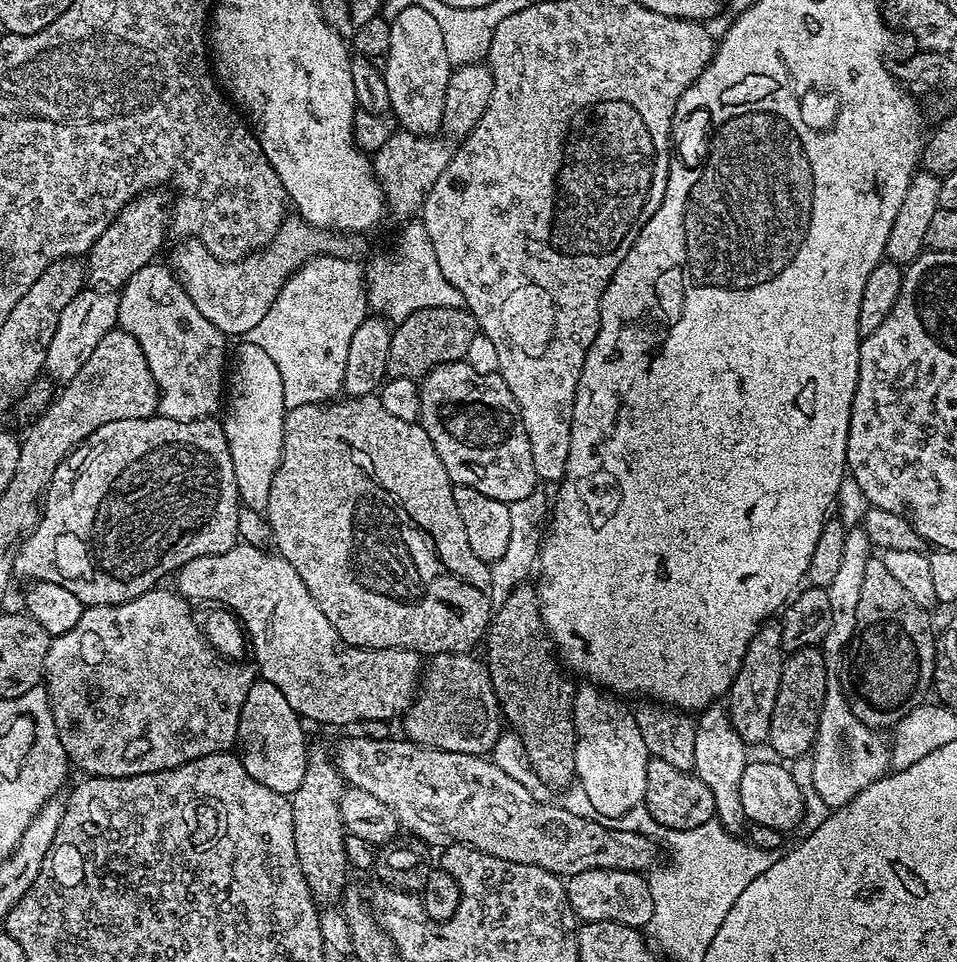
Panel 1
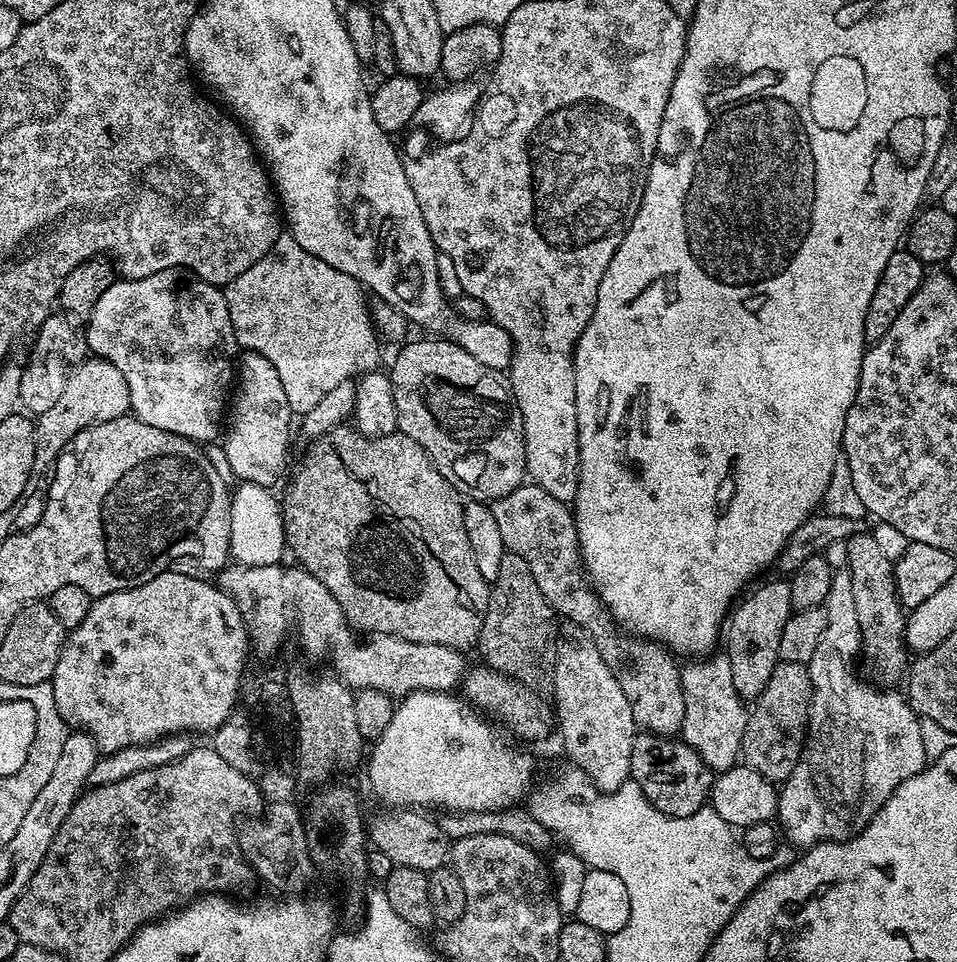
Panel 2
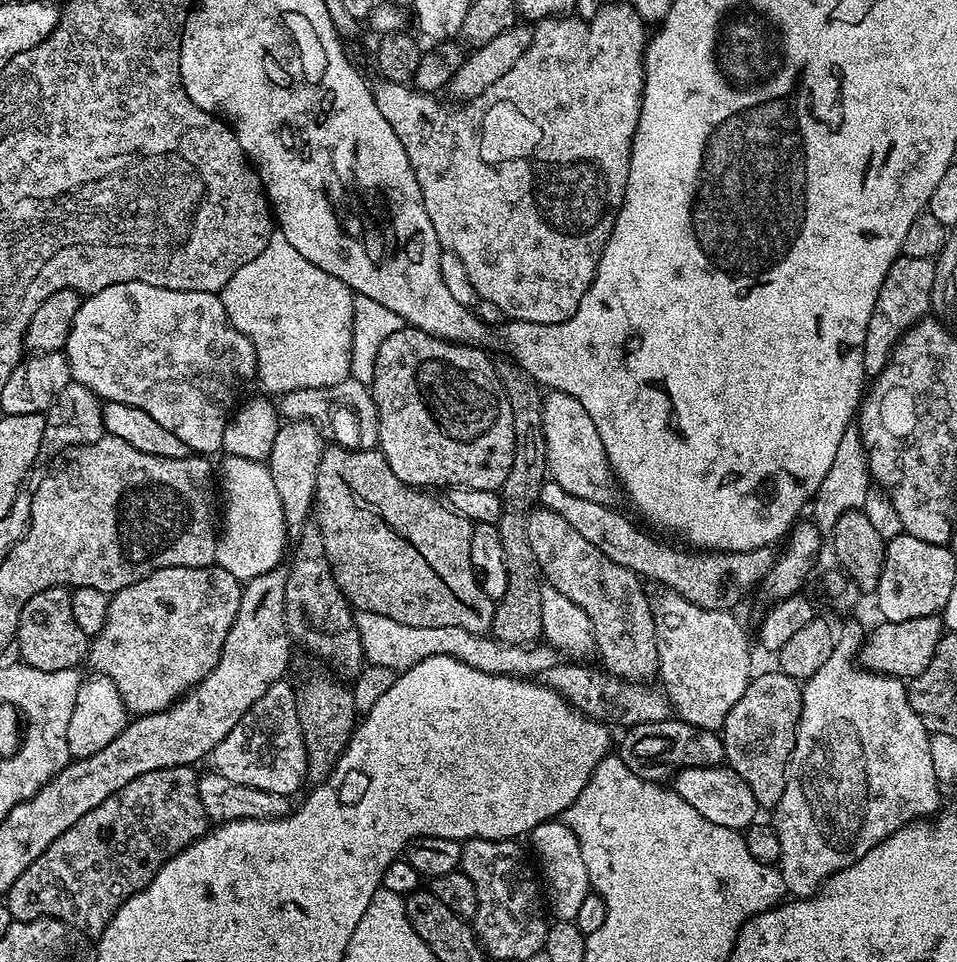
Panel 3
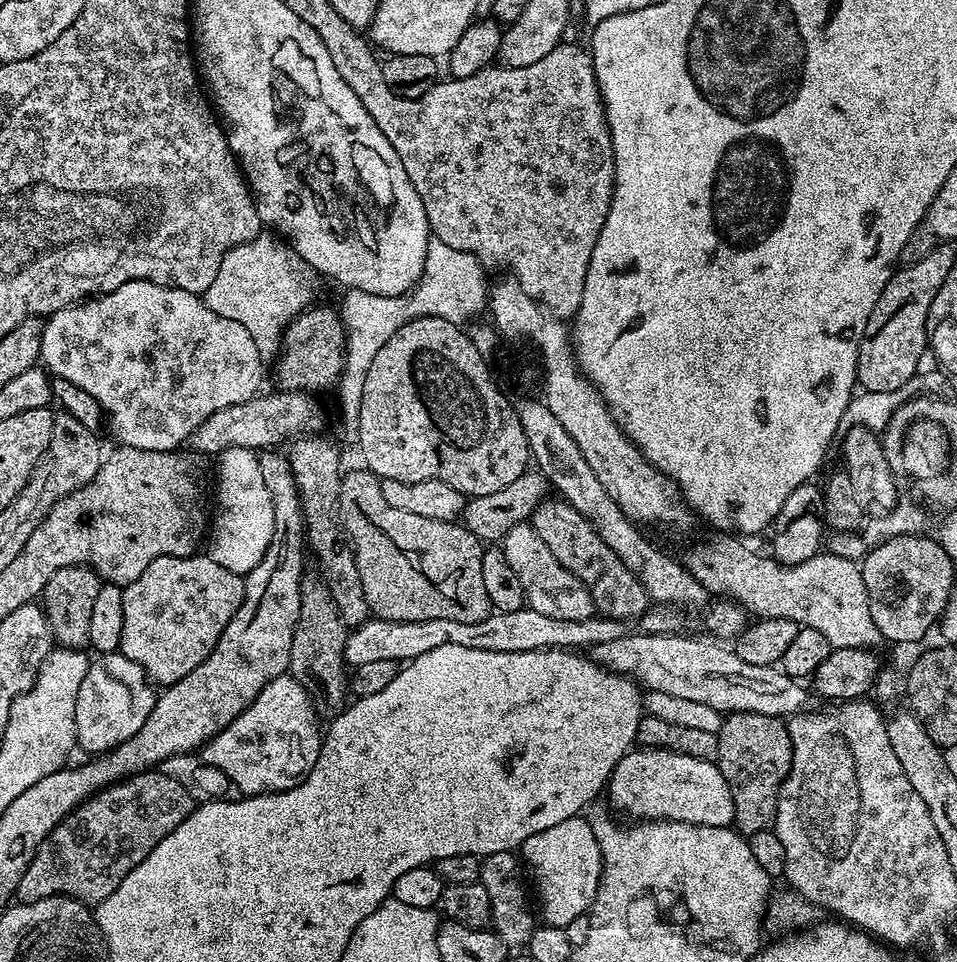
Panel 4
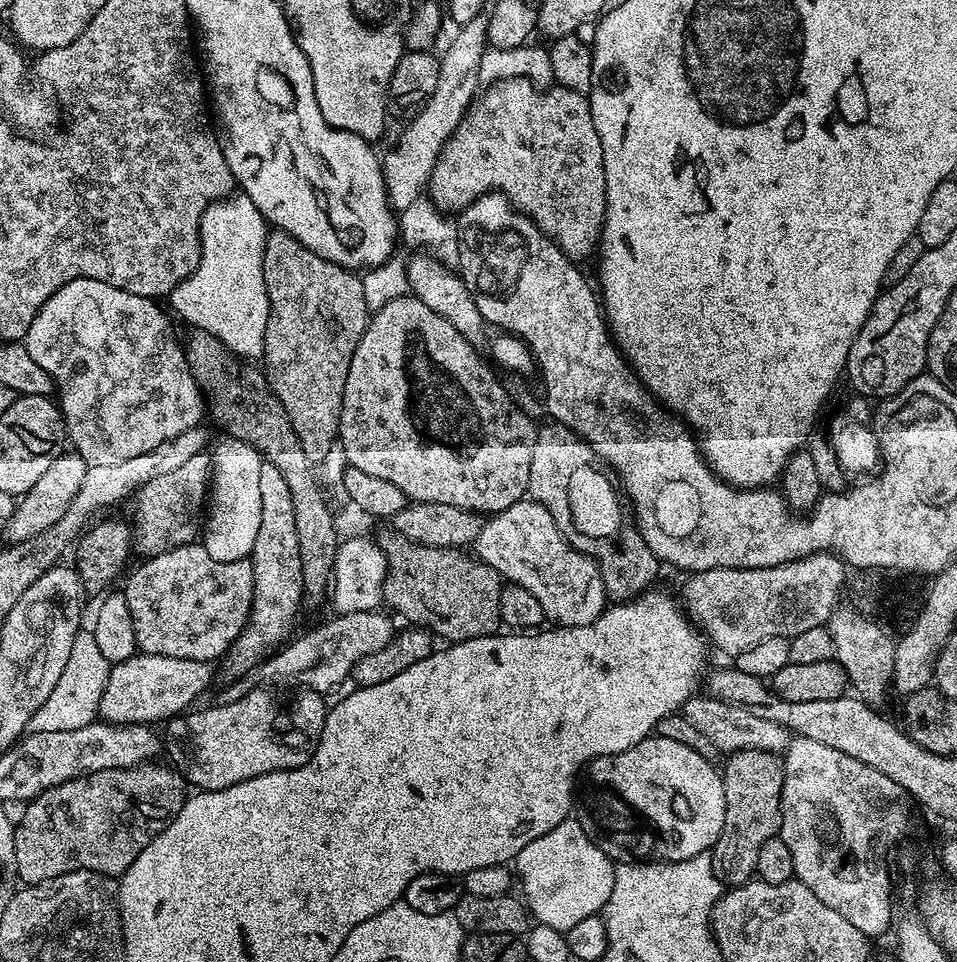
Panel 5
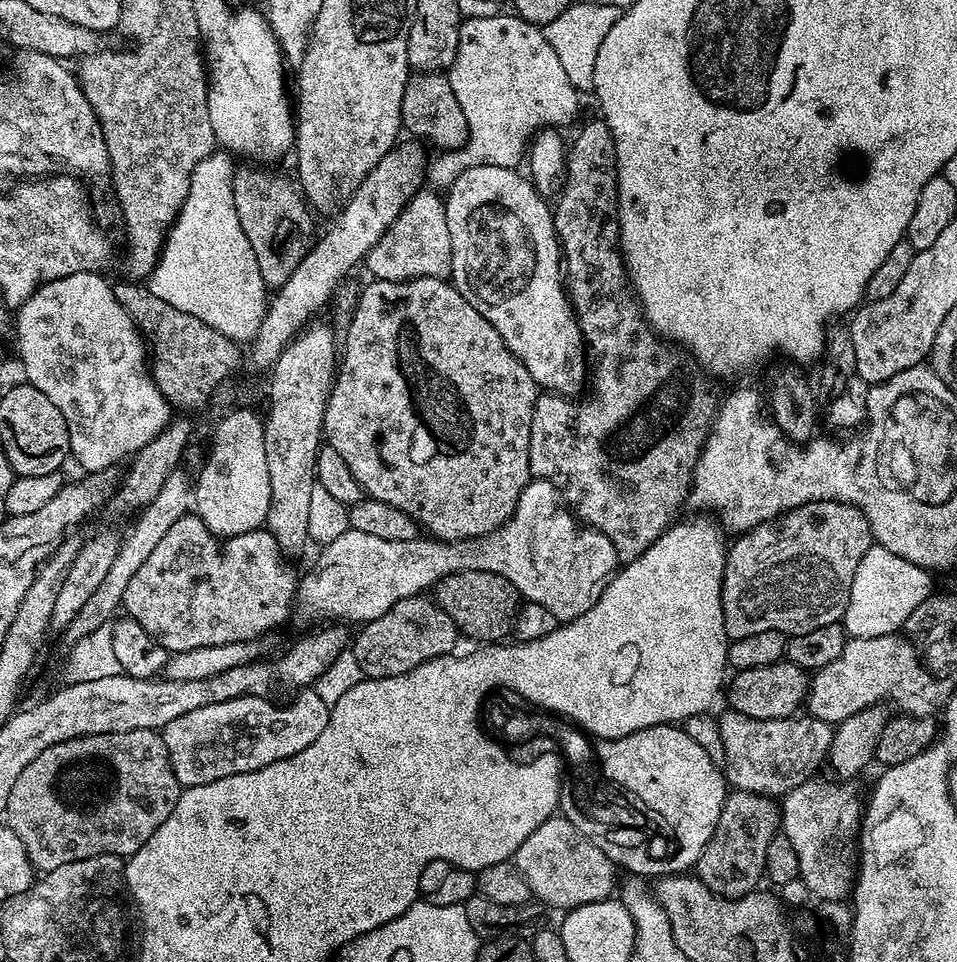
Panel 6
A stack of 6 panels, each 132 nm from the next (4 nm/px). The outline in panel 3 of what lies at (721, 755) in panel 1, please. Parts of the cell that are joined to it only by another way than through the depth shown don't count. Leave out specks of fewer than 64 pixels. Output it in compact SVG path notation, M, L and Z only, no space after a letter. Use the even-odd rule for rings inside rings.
M660 588L649 597L651 618L654 619L655 645L659 654L658 678L662 690L673 704L677 717L699 729L721 731L726 716L744 695L753 670L750 644L743 624L729 609L706 610L695 606L676 591Z

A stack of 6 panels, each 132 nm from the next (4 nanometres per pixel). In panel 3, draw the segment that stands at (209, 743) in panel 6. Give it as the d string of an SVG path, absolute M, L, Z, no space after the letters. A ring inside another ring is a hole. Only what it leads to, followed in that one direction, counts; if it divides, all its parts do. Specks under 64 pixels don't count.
M287 679L274 682L250 710L218 742L210 757L211 767L238 786L254 786L254 790L266 790L270 794L282 794L292 798L308 780L308 755L302 726L298 722L296 690Z

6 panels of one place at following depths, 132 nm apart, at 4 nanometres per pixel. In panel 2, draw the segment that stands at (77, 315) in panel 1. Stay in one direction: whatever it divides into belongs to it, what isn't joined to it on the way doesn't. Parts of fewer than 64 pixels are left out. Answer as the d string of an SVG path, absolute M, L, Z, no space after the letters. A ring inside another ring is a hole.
M48 315L40 327L35 329L36 341L32 344L32 353L28 356L28 364L22 367L20 404L28 414L50 410L50 406L54 406L54 402L58 402L58 397L62 395L62 386L66 386L69 374L86 359L85 333L81 329L79 332L67 315L59 315Z

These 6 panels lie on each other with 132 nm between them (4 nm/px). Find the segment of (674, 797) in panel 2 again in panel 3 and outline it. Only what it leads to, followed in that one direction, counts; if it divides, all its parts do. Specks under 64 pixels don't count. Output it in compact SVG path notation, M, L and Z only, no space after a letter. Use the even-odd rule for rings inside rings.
M679 718L662 722L646 722L623 733L624 741L618 744L618 755L638 778L653 782L675 777L684 768L715 768L725 763L724 741L719 731L699 729Z

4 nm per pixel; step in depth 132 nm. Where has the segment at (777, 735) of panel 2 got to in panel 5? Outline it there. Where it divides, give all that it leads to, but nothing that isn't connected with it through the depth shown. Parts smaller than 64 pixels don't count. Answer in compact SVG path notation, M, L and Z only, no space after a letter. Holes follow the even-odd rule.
M742 750L731 753L723 764L726 822L722 822L722 834L718 834L718 842L710 855L714 874L720 879L721 885L739 886L756 876L758 853L762 845L780 834L784 762L774 752Z

